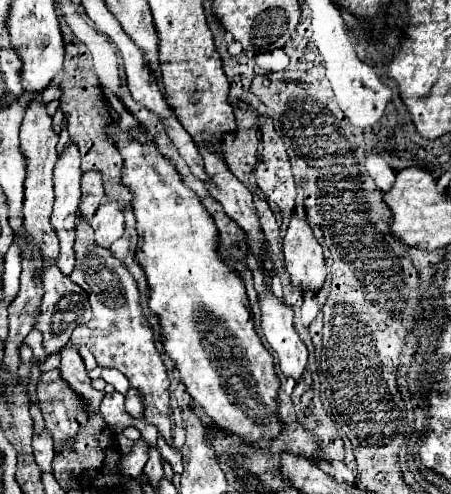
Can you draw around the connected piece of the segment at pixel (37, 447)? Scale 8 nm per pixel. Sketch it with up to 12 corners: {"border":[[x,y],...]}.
{"border":[[49,431],[35,433],[33,455],[47,471],[53,461],[53,437]]}

